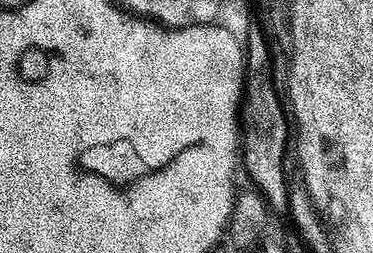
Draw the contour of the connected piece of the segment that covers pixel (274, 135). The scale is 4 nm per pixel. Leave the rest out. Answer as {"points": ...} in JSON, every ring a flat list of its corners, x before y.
{"points":[[266,72,255,73,246,78,245,89,248,94,255,93,255,97,248,96,241,109,241,165,247,168,247,173,251,176,254,188,260,197,267,202,272,210,288,208,289,187,287,187,287,177,283,174,283,152,289,145,289,117,285,112,285,105,281,100,280,94,274,89,274,83]]}

